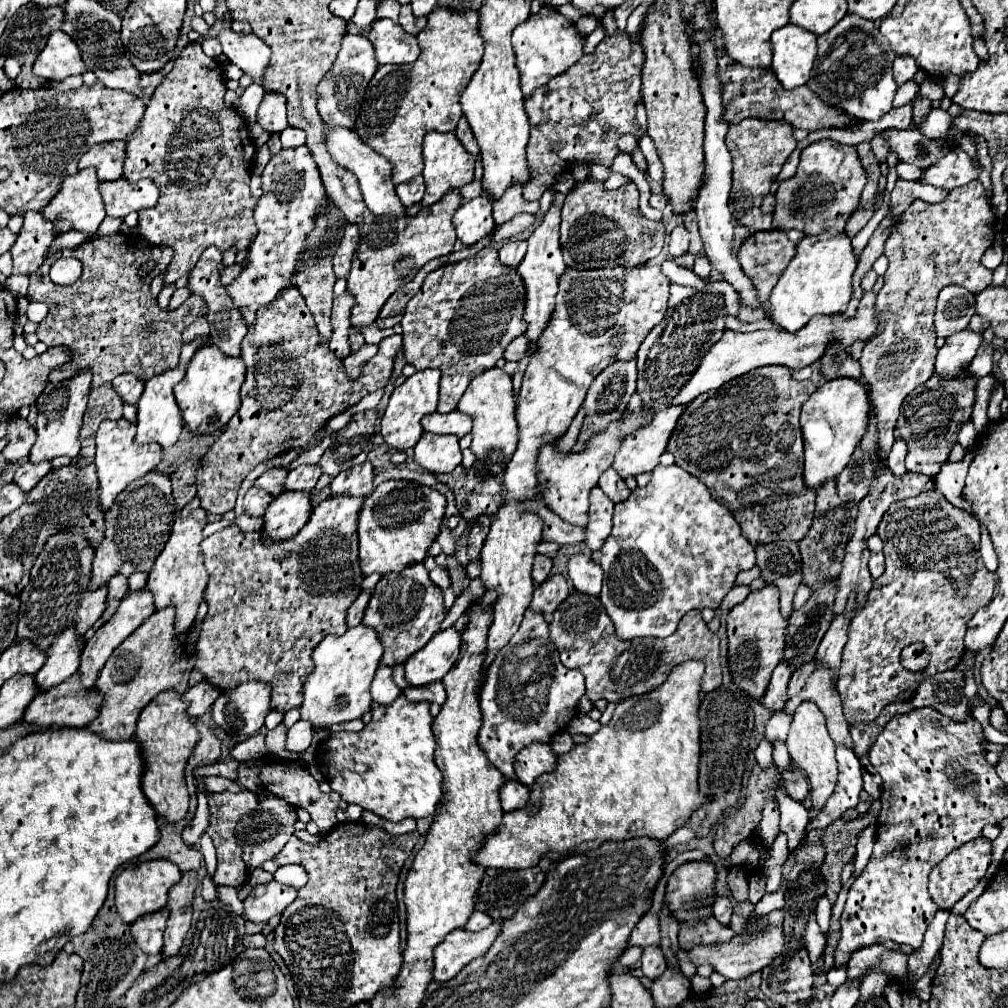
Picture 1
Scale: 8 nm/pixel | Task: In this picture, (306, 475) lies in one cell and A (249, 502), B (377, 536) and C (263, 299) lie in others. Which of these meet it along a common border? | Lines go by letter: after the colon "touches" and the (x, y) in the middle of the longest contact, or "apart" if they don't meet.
A: apart
B: apart
C: apart

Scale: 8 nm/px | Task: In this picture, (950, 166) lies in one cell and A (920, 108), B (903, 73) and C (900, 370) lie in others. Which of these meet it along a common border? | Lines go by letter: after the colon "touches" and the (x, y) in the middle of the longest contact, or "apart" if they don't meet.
A: apart
B: apart
C: touches (962, 185)

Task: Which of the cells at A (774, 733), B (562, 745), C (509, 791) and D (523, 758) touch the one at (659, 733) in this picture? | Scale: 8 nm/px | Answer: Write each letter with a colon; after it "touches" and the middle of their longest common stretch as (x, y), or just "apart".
A: apart
B: touches (568, 751)
C: touches (524, 805)
D: touches (545, 773)

